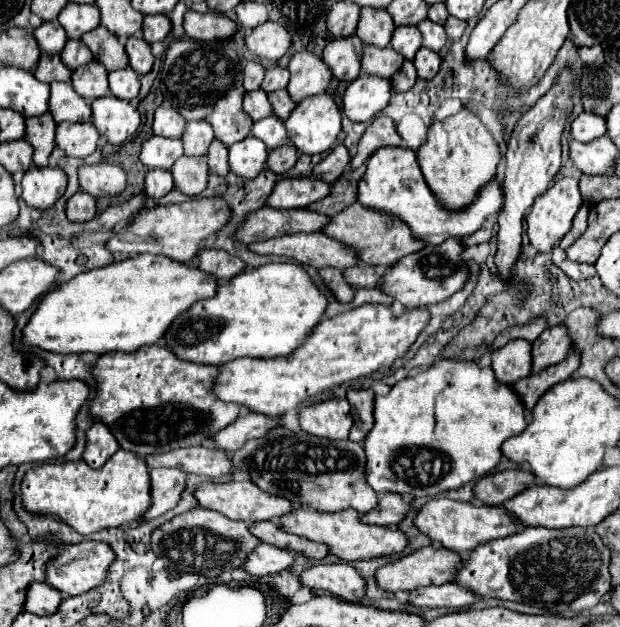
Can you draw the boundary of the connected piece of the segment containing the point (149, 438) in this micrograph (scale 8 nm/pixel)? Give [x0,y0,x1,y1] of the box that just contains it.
[90,345,240,459]

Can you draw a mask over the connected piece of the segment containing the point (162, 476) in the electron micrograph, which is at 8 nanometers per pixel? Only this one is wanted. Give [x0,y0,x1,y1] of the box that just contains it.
[146,467,186,519]

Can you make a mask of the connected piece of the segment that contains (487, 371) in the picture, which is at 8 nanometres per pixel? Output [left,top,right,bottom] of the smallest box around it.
[362,359,530,497]

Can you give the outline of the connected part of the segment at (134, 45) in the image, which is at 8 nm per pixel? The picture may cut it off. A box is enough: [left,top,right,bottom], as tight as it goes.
[126,35,154,75]

